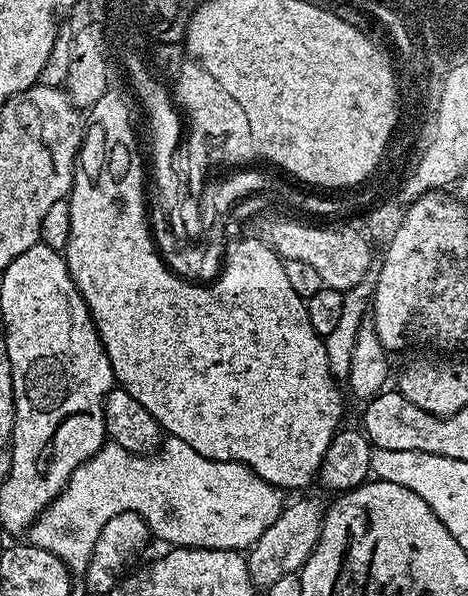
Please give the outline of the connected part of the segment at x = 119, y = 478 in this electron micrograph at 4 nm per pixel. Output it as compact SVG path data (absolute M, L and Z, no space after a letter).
M167 435L161 441L157 451L145 456L138 456L134 452L124 450L124 446L107 442L95 456L88 458L88 462L84 462L75 470L62 493L38 517L37 539L44 550L58 556L74 574L85 573L86 567L90 565L100 530L104 530L106 523L121 512L135 512L137 516L144 518L151 533L157 539L159 536L166 546L248 550L282 513L282 496L283 493L279 489L264 482L264 478L256 475L248 465L204 458L204 454L196 454L196 450L188 446L188 442L180 442L180 438L172 435Z

